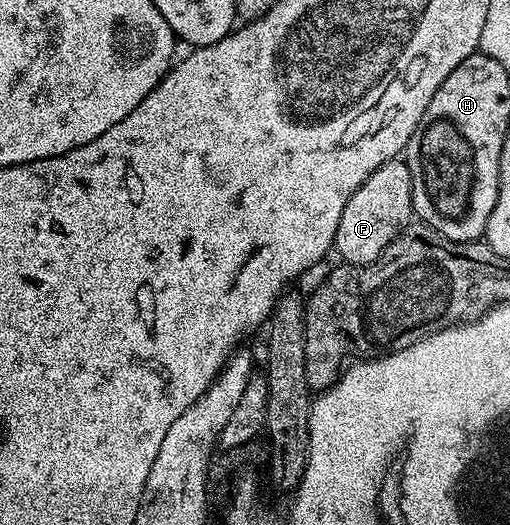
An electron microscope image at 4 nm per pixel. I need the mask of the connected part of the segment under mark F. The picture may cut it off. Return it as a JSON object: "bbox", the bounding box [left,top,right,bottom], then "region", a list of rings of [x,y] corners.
{"bbox":[333,158,414,266],"region":[[[393,158],[387,164],[375,168],[367,180],[347,200],[343,216],[339,216],[339,228],[335,232],[333,250],[342,263],[366,266],[375,260],[414,221],[413,185],[409,165],[401,158]]]}

